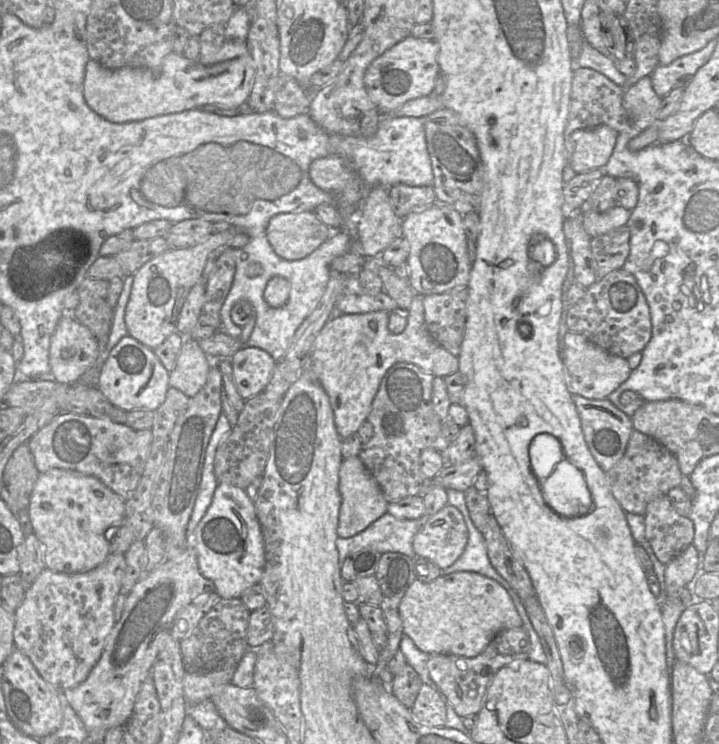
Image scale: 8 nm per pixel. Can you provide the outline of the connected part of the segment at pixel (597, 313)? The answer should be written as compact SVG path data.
M623 268L597 279L567 313L567 327L582 334L607 352L628 358L642 352L652 336L650 310L646 297L635 277Z

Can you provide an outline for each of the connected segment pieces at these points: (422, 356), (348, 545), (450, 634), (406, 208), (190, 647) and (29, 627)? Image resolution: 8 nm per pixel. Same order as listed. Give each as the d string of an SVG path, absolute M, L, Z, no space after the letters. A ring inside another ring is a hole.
M421 294L413 298L408 312L407 325L398 334L388 329L390 312L385 310L342 313L329 320L317 334L306 369L316 374L327 393L335 426L342 438L357 433L360 425L367 420L381 379L394 364L411 363L435 377L446 377L459 371L458 356L440 346L427 331Z
M386 513L355 536L338 537L336 547L340 566L348 556L362 549L372 549L382 554L396 552L415 559L413 538L427 519L424 516L413 520L399 519Z
M456 572L440 576L432 582L415 580L399 605L403 634L410 637L418 649L434 654L451 654L467 658L479 655L501 631L521 627L522 620L507 590L497 581L475 572Z
M396 184L388 188L390 202L400 219L406 215L428 209L438 200L432 186Z
M221 599L199 621L192 633L180 641L185 671L204 674L237 666L249 647L246 640L250 612L242 601Z
M109 554L97 568L83 573L60 573L45 569L25 590L20 606L14 611L15 649L29 657L40 676L60 693L86 680L101 657L105 640L116 623L114 604L121 591L125 559L121 554Z

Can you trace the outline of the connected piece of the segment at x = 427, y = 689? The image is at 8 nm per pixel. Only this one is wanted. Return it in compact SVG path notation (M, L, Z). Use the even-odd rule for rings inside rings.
M426 684L422 685L410 710L419 722L427 726L445 727L447 702L438 690Z

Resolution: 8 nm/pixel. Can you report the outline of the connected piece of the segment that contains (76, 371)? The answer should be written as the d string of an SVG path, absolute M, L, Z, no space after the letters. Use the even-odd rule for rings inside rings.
M72 313L58 322L49 350L50 377L73 384L95 363L101 343Z

